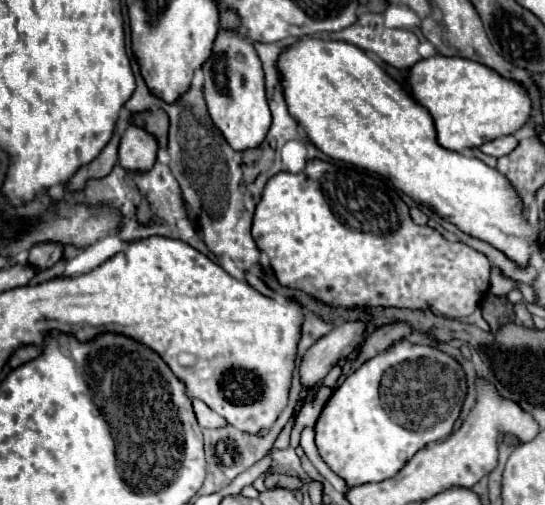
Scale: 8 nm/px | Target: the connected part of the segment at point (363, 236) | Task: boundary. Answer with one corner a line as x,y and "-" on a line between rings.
312,159
300,173
274,175
266,183
254,211
252,235
256,247
270,257
270,265
280,285
300,289
330,307
432,309
444,317
460,319
476,311
490,285
490,261
486,255
474,251
466,243
448,241
432,227
416,225
408,205
386,177
354,165
334,165

